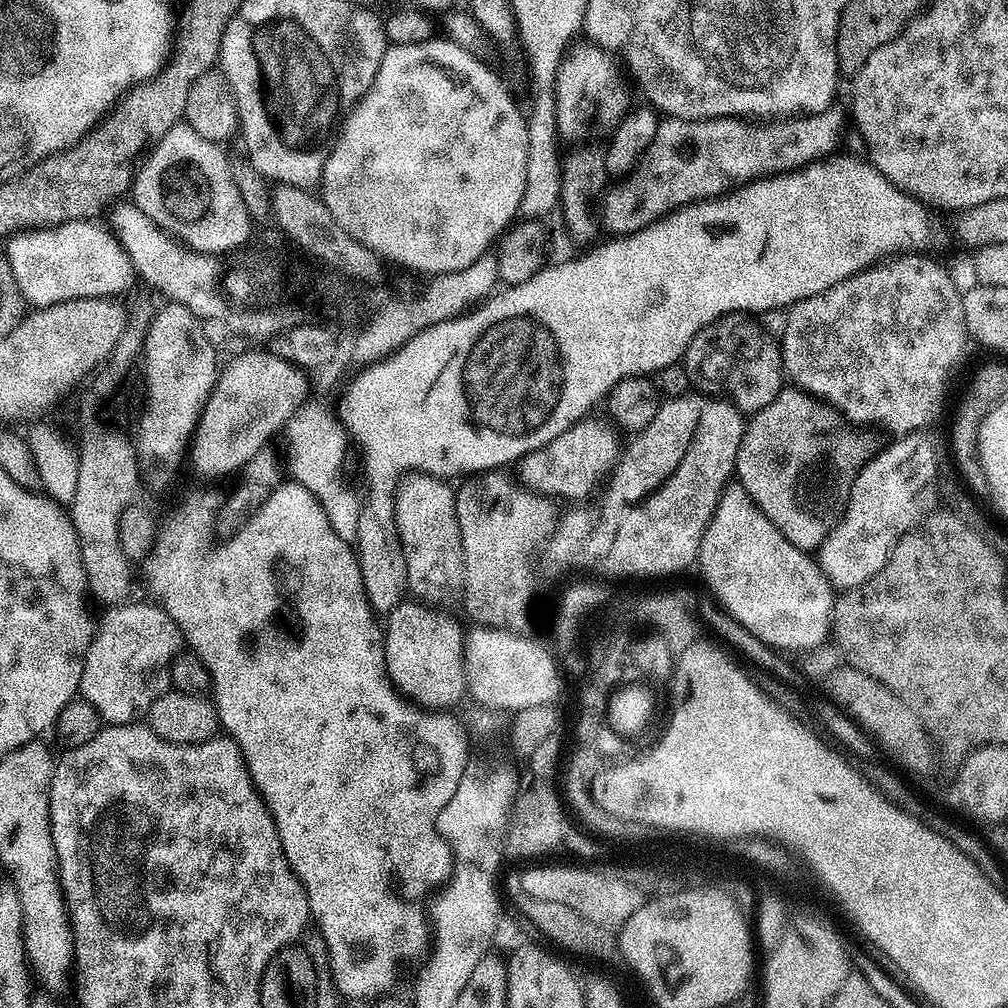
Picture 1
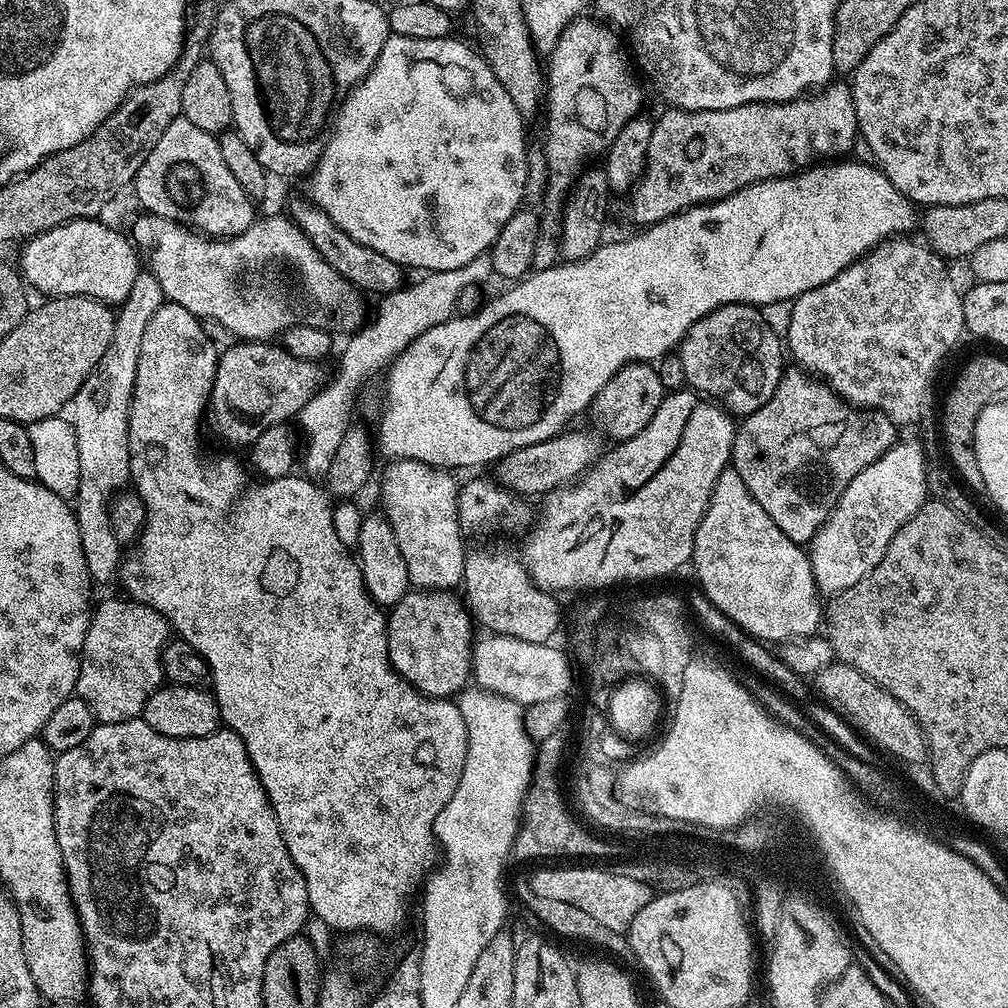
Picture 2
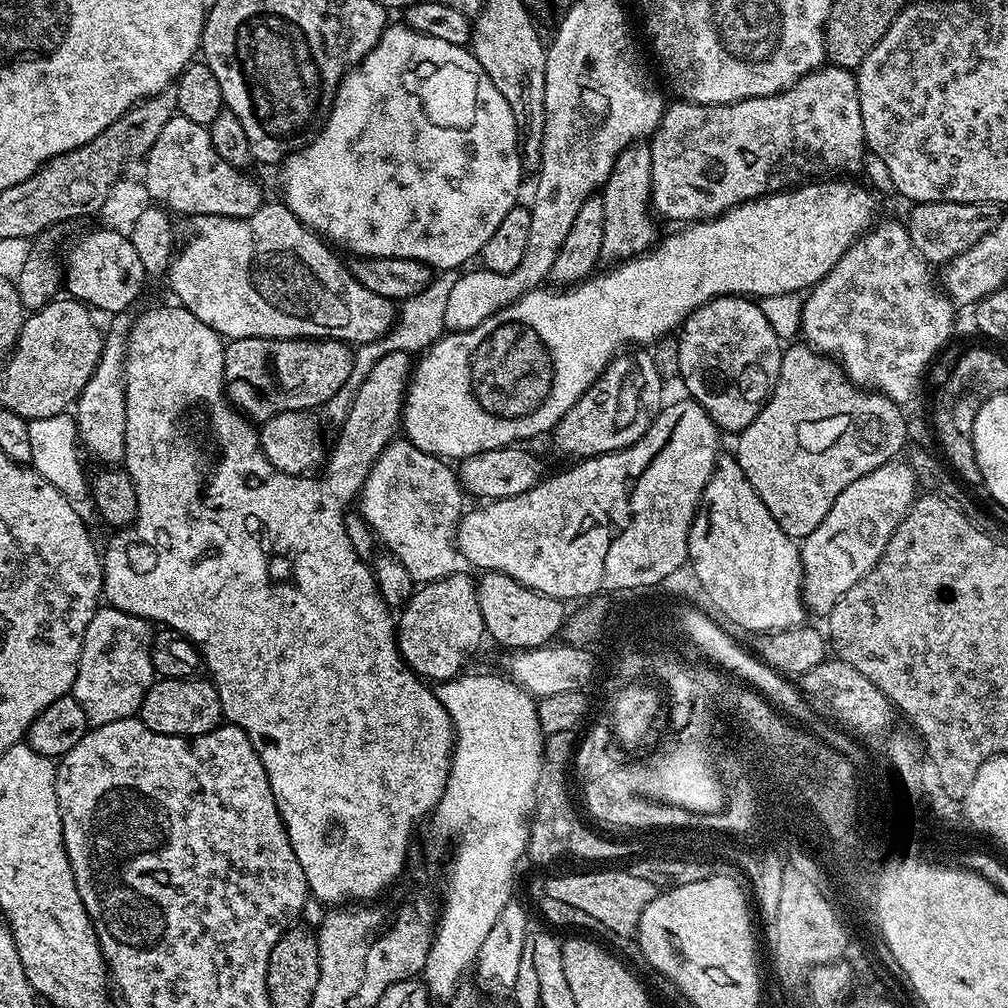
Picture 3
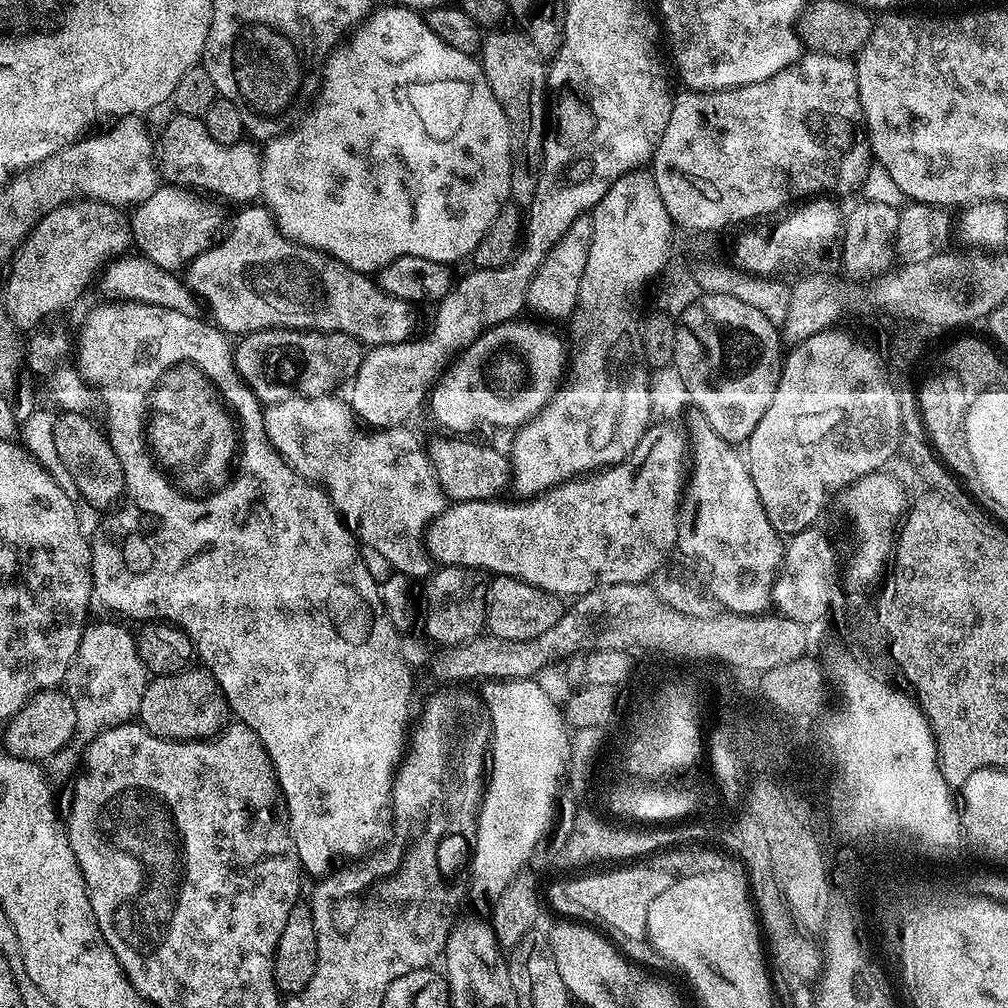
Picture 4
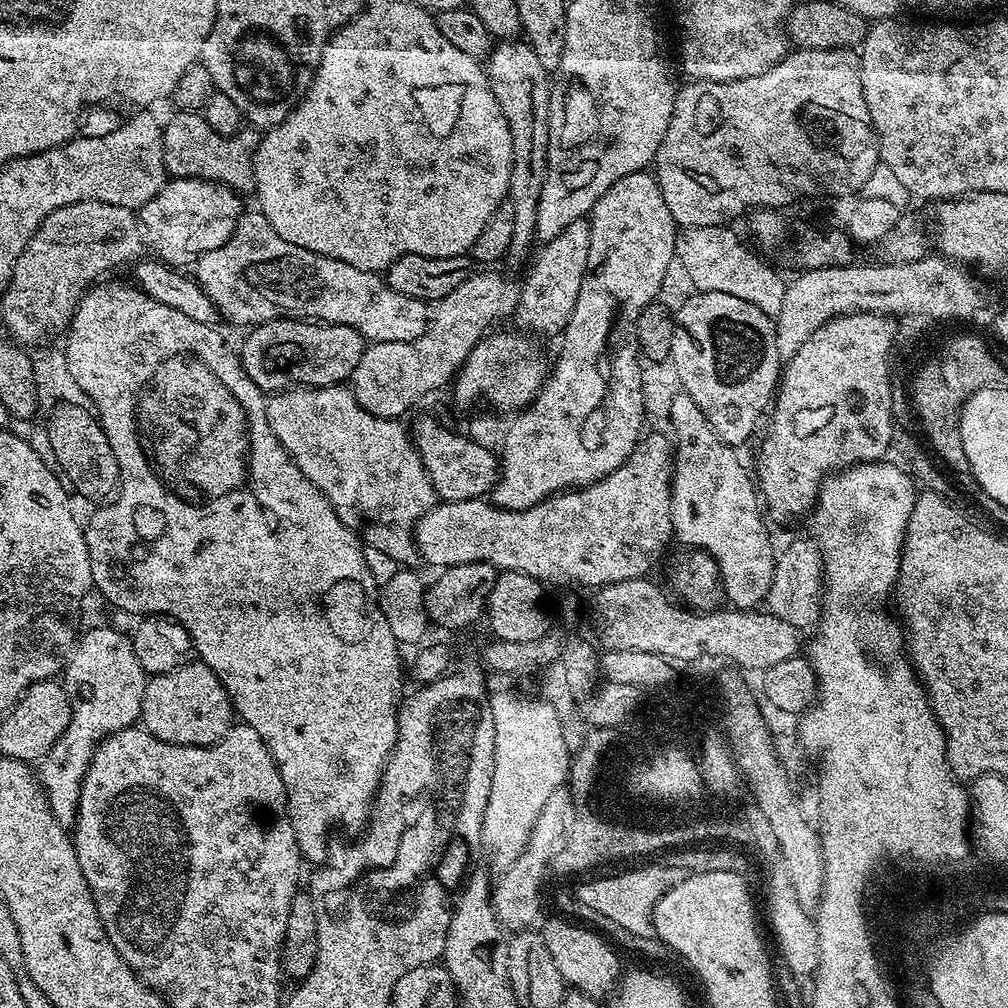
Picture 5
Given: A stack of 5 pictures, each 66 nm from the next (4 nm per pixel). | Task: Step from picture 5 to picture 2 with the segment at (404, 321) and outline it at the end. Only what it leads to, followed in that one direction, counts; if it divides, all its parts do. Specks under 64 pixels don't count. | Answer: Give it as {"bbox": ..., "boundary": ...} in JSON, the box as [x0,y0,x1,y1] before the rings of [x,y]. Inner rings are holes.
{"bbox":[130,214,365,342],"boundary":[[[140,214],[132,224],[130,236],[137,249],[149,248],[146,264],[161,284],[165,301],[190,310],[190,314],[199,316],[201,321],[216,319],[241,341],[264,342],[279,337],[293,325],[327,329],[332,334],[353,334],[364,328],[365,297],[360,289],[342,278],[342,274],[314,250],[310,238],[306,238],[287,215],[263,216],[253,220],[242,234],[228,239],[205,238],[183,224],[166,221],[161,216]],[[248,268],[252,268],[252,292],[240,284],[240,280],[247,278]]]}

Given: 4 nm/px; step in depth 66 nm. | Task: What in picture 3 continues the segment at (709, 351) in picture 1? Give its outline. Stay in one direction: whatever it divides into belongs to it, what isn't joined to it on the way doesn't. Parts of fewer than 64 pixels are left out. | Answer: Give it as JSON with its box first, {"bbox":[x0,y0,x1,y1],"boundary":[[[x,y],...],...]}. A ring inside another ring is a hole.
{"bbox":[678,296,782,434],"boundary":[[[718,296],[695,308],[678,332],[679,379],[688,387],[687,395],[697,400],[710,414],[717,428],[725,433],[738,434],[764,409],[772,396],[780,373],[782,341],[776,336],[766,315],[755,299],[743,296]]]}

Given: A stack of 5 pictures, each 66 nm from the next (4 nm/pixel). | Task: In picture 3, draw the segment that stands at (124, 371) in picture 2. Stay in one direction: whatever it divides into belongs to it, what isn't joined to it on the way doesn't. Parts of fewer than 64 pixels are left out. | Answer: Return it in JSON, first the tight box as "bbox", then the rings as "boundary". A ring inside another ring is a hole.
{"bbox":[74,313,133,466],"boundary":[[[115,313],[104,332],[103,350],[96,369],[80,395],[74,401],[74,417],[79,432],[79,443],[92,456],[104,460],[105,465],[116,466],[124,459],[126,446],[126,390],[124,389],[124,358],[128,352],[129,330],[133,317],[129,313]]]}

